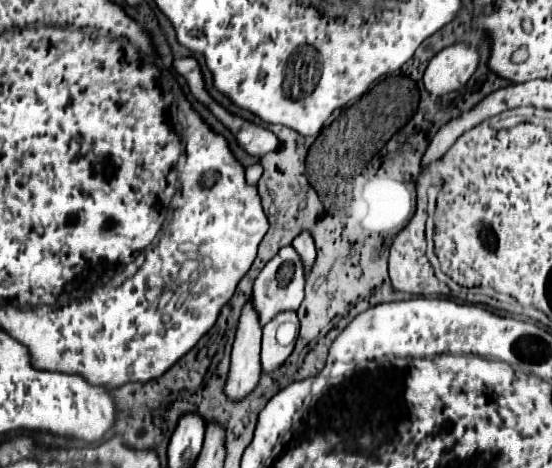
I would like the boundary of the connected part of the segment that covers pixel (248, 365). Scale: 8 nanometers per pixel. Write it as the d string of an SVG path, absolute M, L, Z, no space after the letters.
M249 299L249 303L241 309L241 319L235 331L231 371L225 385L225 393L229 399L243 399L257 387L261 375L259 349L261 323L257 319L257 311L253 311L253 301Z

